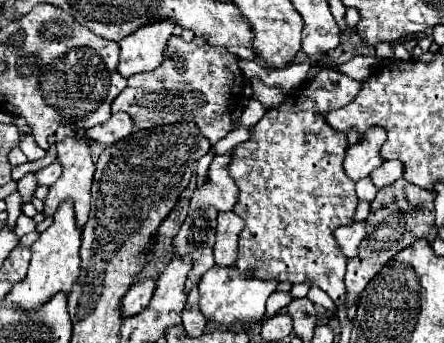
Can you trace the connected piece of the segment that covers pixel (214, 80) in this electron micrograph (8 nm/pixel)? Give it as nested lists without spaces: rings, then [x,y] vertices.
[[[173,34],[163,50],[163,62],[151,72],[131,76],[127,88],[113,100],[111,110],[113,114],[127,112],[139,130],[183,122],[187,120],[187,114],[191,114],[191,120],[195,120],[203,136],[215,146],[229,130],[233,130],[231,112],[241,100],[243,74],[237,62],[239,58],[235,54],[211,46],[203,36],[185,42],[181,36]]]

